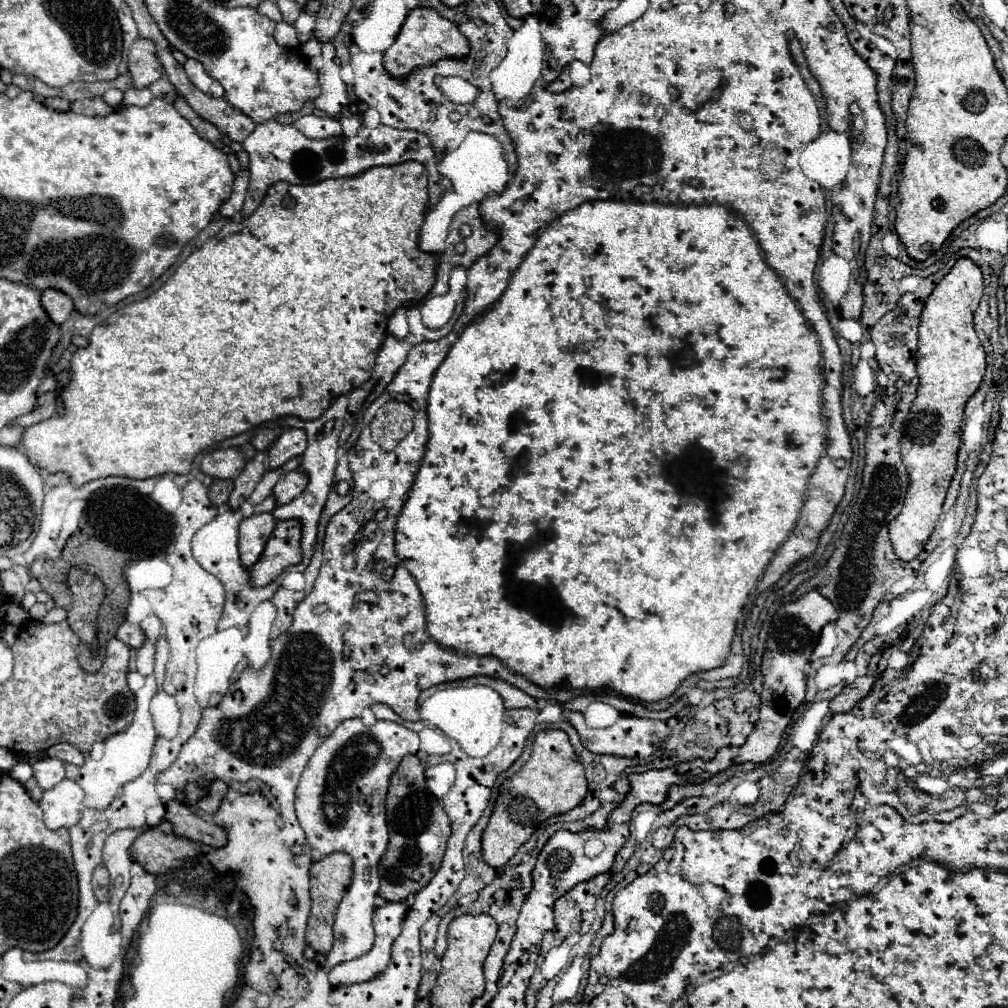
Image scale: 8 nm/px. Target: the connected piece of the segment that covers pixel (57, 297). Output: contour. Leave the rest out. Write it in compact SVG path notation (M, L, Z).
M44 290L42 292L42 308L46 310L46 314L50 316L50 320L56 326L64 324L70 318L70 314L74 312L72 298L66 296L64 292L58 292L58 290Z

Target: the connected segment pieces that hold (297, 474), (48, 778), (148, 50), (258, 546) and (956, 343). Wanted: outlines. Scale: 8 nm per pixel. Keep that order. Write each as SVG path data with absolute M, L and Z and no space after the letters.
M302 470L288 472L288 474L284 474L284 476L278 480L278 484L272 488L272 496L276 498L276 504L282 506L282 504L294 500L296 496L300 496L300 494L304 492L306 484L308 484L308 478L306 478L306 474L304 474Z
M58 758L38 760L32 768L34 768L34 778L42 790L54 788L60 780L64 780L64 762Z
M138 38L128 54L128 70L134 88L146 88L162 76L162 64L156 56L156 46L150 40Z
M270 512L254 514L240 522L238 550L240 550L240 562L244 568L250 568L260 558L264 544L270 538L274 526L276 526L276 518Z
M958 258L954 268L926 298L920 314L916 360L920 384L900 440L900 454L908 474L908 490L902 512L888 524L890 542L900 560L916 558L938 522L946 490L956 470L964 406L984 378L984 348L972 324L982 290L984 280L980 268L970 258Z

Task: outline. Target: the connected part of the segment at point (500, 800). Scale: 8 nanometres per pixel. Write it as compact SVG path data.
M564 730L538 732L528 762L500 786L496 806L486 832L482 834L482 858L486 864L492 868L504 866L546 818L578 806L584 800L586 790L584 766L576 758L568 734Z

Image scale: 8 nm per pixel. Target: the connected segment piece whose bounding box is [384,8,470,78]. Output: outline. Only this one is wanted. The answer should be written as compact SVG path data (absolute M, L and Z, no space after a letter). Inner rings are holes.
M414 8L404 24L396 42L384 52L384 66L394 78L404 78L418 66L430 66L442 58L460 58L468 54L468 40L460 34L458 26L446 18L442 18L432 8Z

